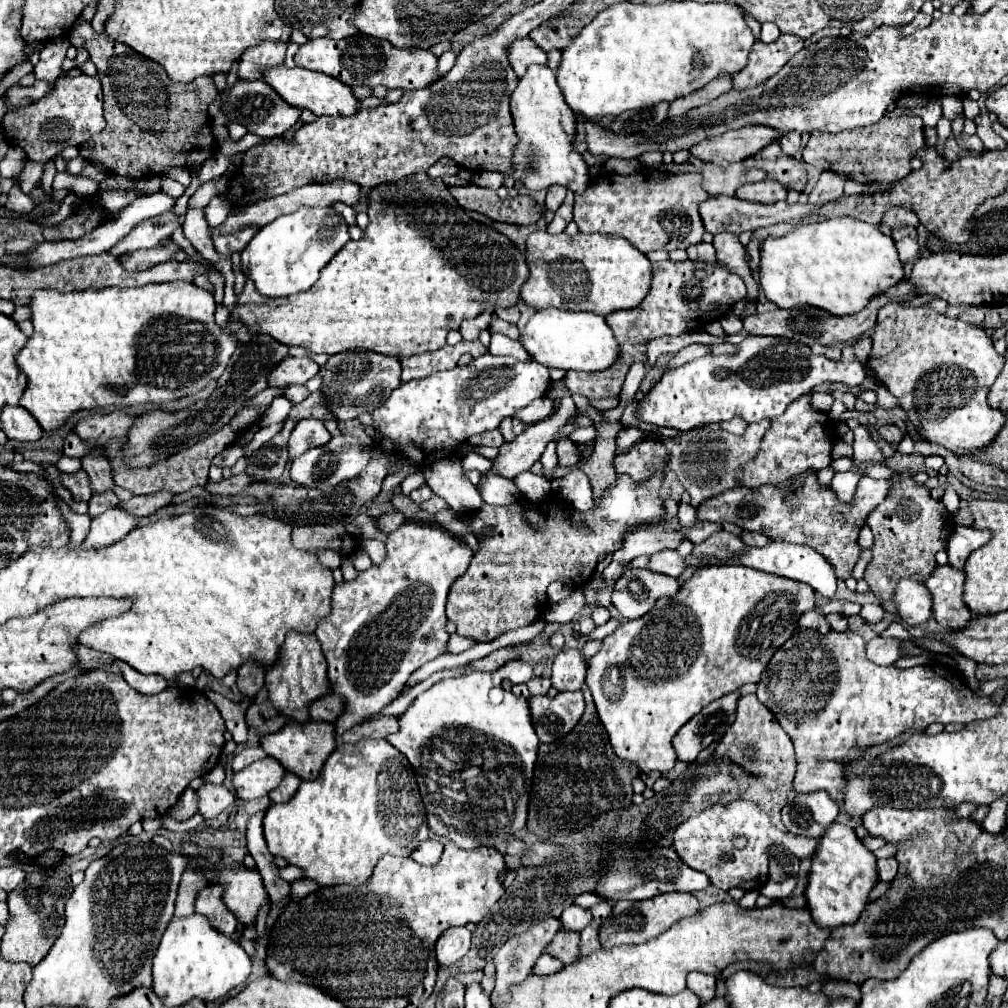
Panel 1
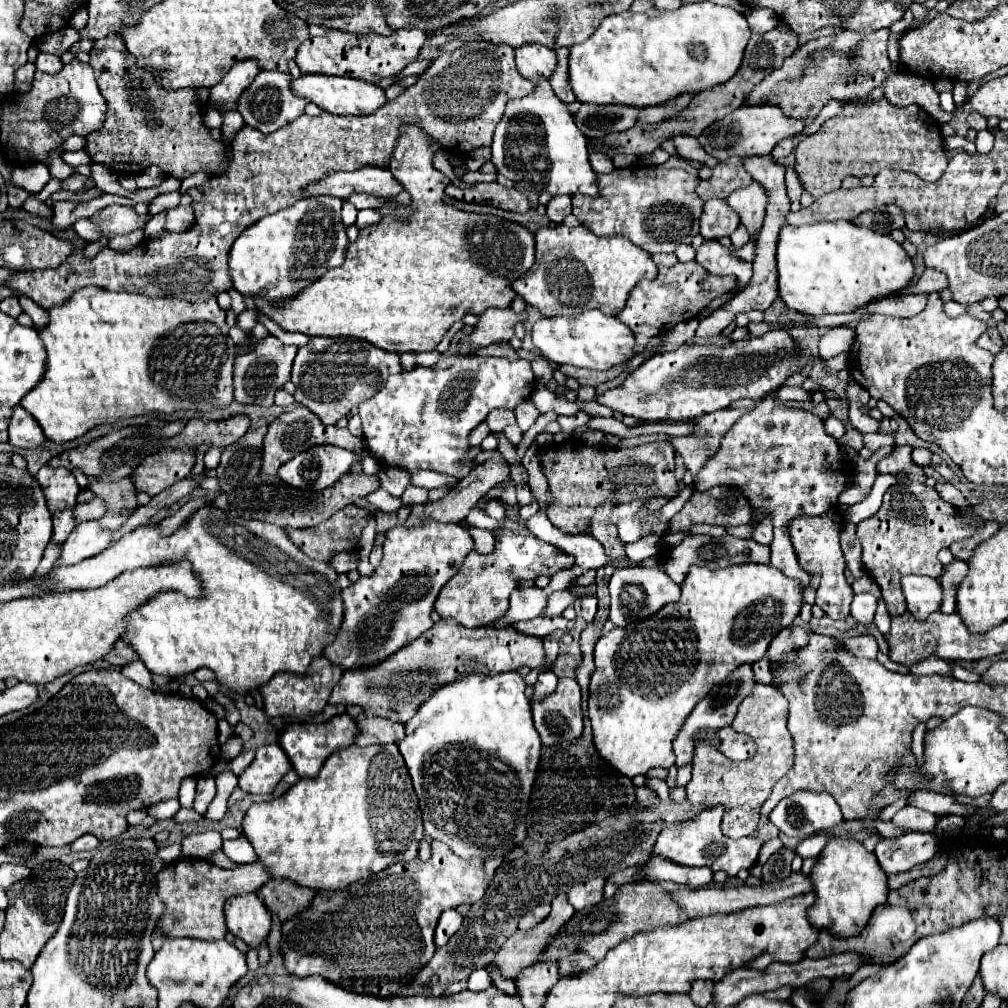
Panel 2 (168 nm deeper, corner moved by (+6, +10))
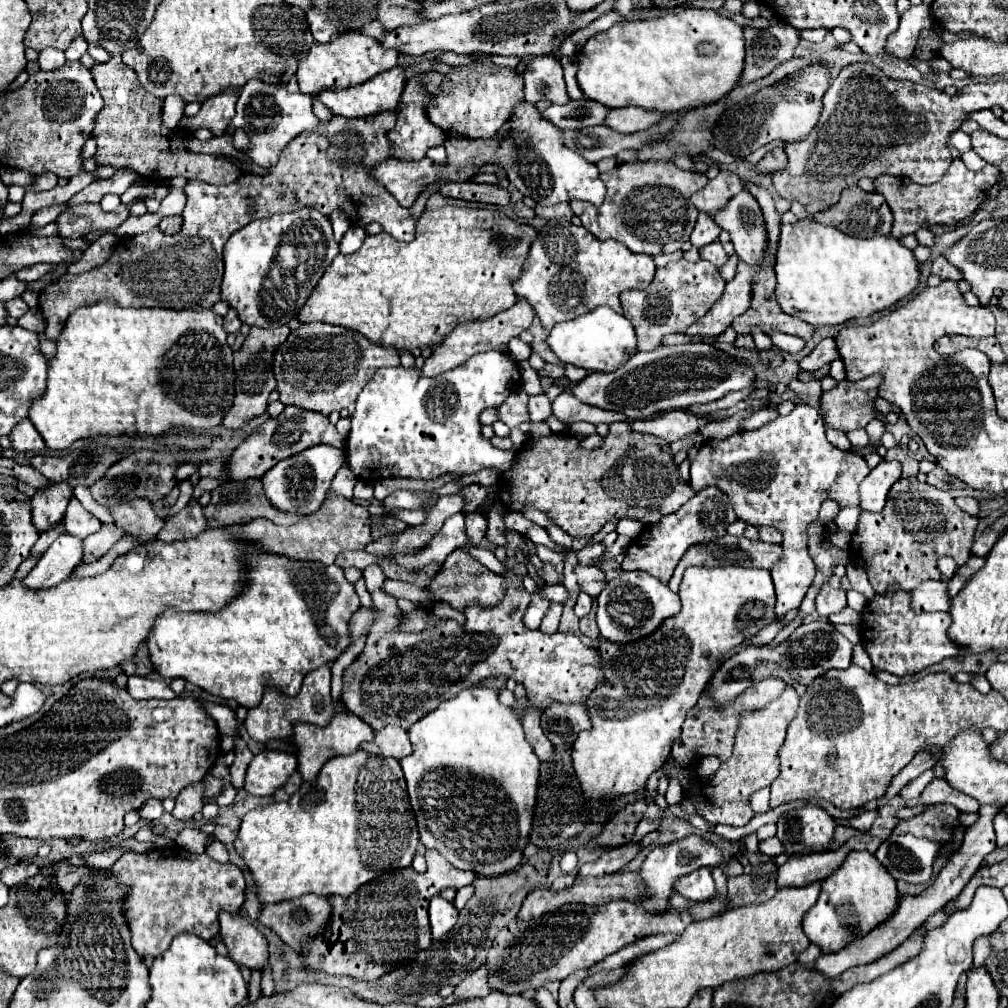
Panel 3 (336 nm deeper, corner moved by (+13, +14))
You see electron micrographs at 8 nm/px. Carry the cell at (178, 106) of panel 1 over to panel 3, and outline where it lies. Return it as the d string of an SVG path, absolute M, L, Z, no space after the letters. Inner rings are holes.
M111 54L109 62L95 64L91 68L91 76L105 100L93 128L93 138L97 140L97 152L93 158L97 164L113 166L115 170L131 168L145 180L171 180L175 176L203 180L209 184L229 184L237 180L241 168L235 162L223 156L195 154L185 148L185 142L189 140L187 132L165 128L161 120L163 100L155 98L141 86L137 74L121 62L121 54Z

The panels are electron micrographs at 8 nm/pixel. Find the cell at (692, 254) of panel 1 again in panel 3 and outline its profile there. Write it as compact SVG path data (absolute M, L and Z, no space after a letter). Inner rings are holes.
M717 240L711 242L711 244L707 244L707 246L703 246L703 248L699 250L699 256L701 256L703 260L715 264L717 268L721 268L723 264L727 264L727 260L729 260L729 256L725 254L721 242L717 242Z

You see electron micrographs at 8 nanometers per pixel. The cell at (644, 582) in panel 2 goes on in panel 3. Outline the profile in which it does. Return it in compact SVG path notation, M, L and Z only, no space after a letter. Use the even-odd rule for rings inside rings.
M625 572L621 578L611 580L597 596L597 626L603 638L613 642L633 642L651 634L665 618L675 616L681 608L679 596L669 590L667 584L649 576L647 572Z

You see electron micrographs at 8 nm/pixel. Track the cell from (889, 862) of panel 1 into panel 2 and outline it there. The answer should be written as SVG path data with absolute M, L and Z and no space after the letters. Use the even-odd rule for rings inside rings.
M910 832L898 838L882 838L874 854L886 874L900 874L912 870L916 864L930 862L938 846L940 842L932 832Z

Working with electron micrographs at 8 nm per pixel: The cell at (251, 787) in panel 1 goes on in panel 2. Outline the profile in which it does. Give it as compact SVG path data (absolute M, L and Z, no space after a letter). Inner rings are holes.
M268 744L258 748L254 762L238 778L238 786L250 794L272 794L288 770L292 764L280 744Z

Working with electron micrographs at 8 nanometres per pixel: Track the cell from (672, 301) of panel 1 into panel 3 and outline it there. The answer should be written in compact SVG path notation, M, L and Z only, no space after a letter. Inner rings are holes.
M685 258L669 262L665 268L657 268L653 282L647 290L627 290L621 294L621 306L625 318L633 324L637 332L637 348L653 350L659 346L661 336L671 332L685 332L699 316L703 316L715 300L723 296L725 280L719 278L719 272L713 264L705 260L687 262Z

